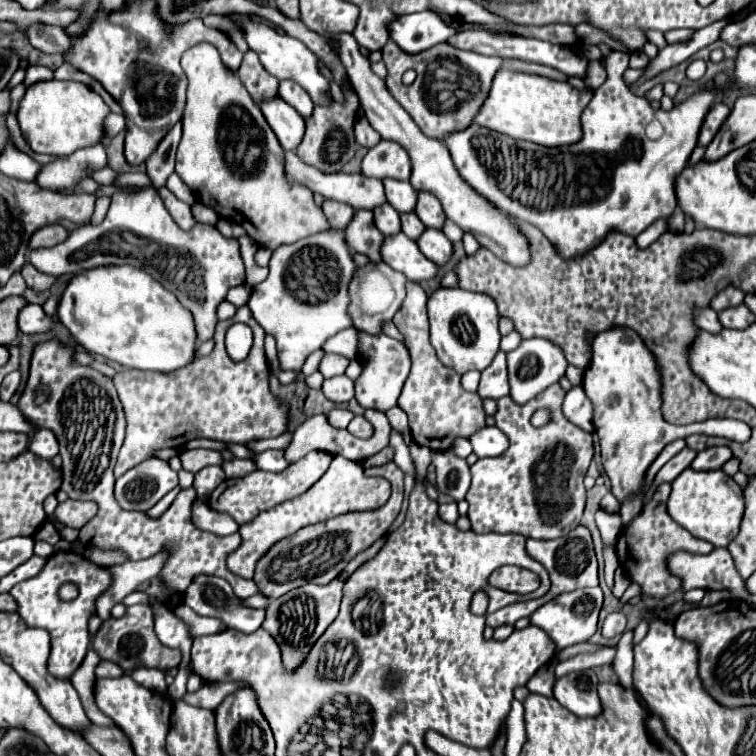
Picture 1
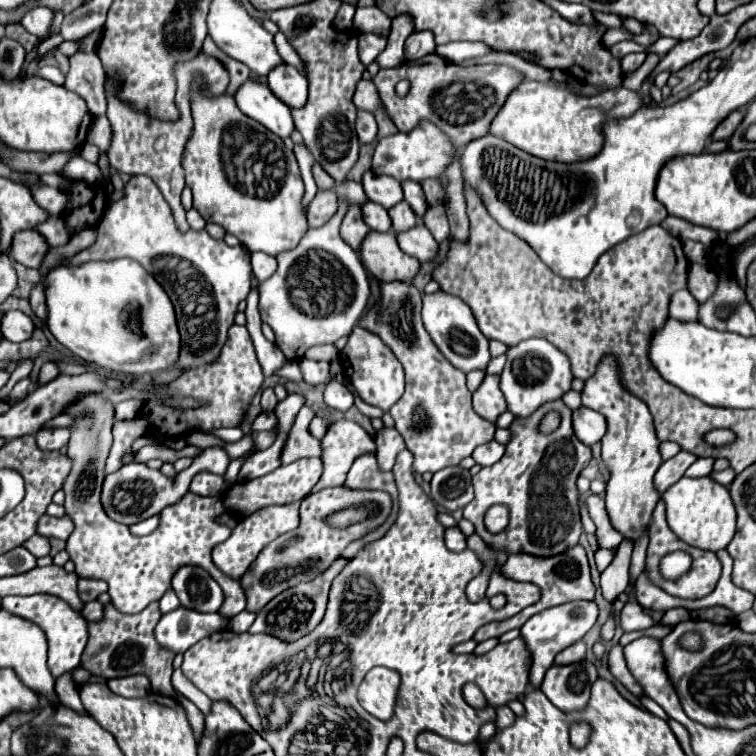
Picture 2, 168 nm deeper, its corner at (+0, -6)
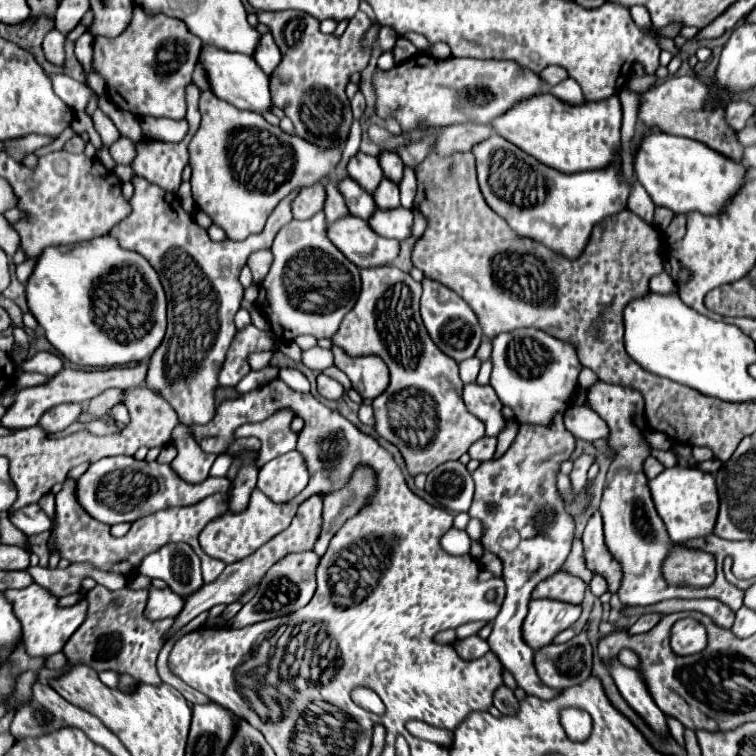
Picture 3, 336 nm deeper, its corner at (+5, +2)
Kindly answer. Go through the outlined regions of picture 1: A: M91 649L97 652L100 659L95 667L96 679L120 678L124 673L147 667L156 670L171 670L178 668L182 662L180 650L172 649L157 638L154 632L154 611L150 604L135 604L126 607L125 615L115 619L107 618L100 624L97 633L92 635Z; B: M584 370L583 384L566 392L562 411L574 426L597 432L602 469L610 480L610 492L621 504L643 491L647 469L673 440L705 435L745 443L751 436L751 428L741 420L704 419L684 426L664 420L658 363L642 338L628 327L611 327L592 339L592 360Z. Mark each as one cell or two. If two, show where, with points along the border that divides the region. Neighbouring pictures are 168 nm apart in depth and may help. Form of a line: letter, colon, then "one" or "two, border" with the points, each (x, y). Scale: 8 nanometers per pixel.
A: two, border (100, 660), (113, 661), (124, 672)
B: two, border (582, 385), (584, 394), (591, 402), (593, 409), (592, 424), (594, 430)

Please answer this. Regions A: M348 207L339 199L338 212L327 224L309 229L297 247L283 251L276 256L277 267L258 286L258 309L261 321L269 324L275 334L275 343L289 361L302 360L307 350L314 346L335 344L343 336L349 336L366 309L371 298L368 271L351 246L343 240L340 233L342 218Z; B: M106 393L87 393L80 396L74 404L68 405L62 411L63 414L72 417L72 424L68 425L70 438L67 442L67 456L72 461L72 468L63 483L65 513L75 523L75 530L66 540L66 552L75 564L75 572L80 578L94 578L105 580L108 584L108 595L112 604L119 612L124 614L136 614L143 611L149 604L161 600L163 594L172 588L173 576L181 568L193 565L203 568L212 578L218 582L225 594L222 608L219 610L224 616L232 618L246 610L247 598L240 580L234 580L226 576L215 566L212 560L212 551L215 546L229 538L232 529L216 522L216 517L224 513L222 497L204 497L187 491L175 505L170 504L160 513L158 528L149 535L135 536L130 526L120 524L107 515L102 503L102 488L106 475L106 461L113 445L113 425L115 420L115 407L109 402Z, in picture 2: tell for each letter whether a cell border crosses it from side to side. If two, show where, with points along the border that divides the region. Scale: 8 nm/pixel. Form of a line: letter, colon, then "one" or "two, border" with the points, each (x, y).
A: one
B: one

